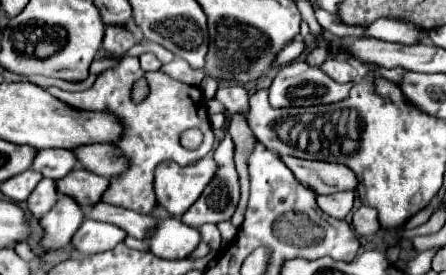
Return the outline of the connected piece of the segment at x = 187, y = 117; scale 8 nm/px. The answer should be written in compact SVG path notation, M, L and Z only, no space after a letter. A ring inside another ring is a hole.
M100 51L100 53L106 59L114 59L116 65L98 73L98 77L90 89L80 91L80 93L68 93L68 91L62 91L58 87L48 87L48 93L54 95L56 99L64 101L66 105L76 107L76 109L112 111L118 115L118 119L122 123L126 123L124 137L116 145L130 159L130 169L122 177L110 179L110 187L104 193L102 201L110 203L110 205L124 207L124 209L132 209L132 211L142 213L142 215L150 215L150 211L156 207L154 169L158 167L158 163L174 161L178 165L190 165L190 163L196 163L198 159L202 159L214 147L214 133L212 133L212 125L208 119L206 99L204 99L200 87L180 83L180 81L172 79L170 75L166 75L164 71L144 73L140 69L138 57L130 57L130 55L110 57L110 53L106 53L106 51ZM140 77L148 79L150 95L142 103L132 103L132 99L130 99L132 83L138 81ZM190 127L198 127L204 133L204 141L196 151L188 151L180 145L180 133L190 129Z

